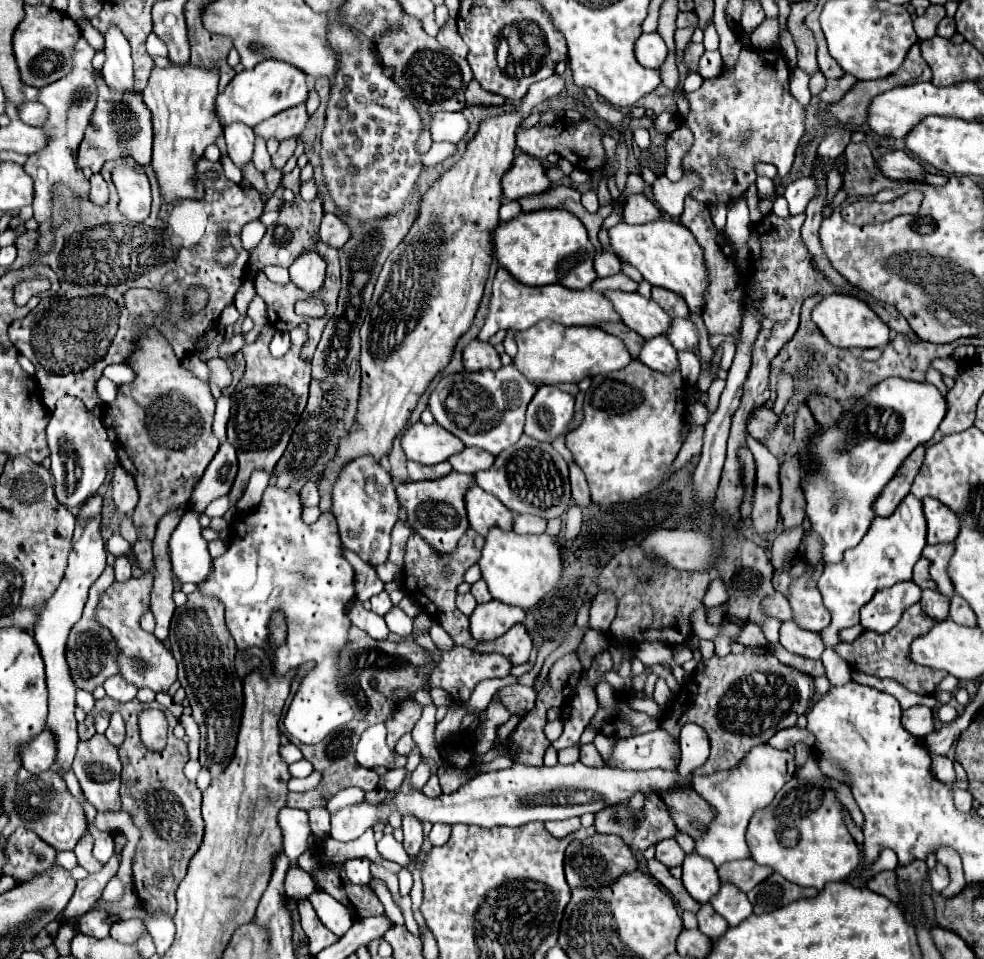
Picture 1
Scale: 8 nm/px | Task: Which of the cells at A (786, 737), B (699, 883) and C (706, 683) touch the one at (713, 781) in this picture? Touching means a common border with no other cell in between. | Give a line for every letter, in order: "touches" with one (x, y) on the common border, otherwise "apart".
A: touches (776, 748)
B: touches (706, 858)
C: touches (735, 765)

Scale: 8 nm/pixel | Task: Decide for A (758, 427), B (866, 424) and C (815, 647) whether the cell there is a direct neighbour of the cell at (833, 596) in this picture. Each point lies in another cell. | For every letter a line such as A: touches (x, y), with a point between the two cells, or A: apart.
A: apart
B: touches (851, 547)
C: touches (822, 640)

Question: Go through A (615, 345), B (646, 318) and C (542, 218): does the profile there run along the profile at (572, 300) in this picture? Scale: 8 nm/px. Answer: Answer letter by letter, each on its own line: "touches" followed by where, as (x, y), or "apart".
A: touches (556, 322)
B: touches (612, 305)
C: touches (543, 285)

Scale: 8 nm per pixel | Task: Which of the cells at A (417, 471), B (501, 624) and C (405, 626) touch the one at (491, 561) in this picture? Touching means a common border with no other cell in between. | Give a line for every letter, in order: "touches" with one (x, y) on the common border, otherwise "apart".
A: apart
B: touches (508, 604)
C: apart

